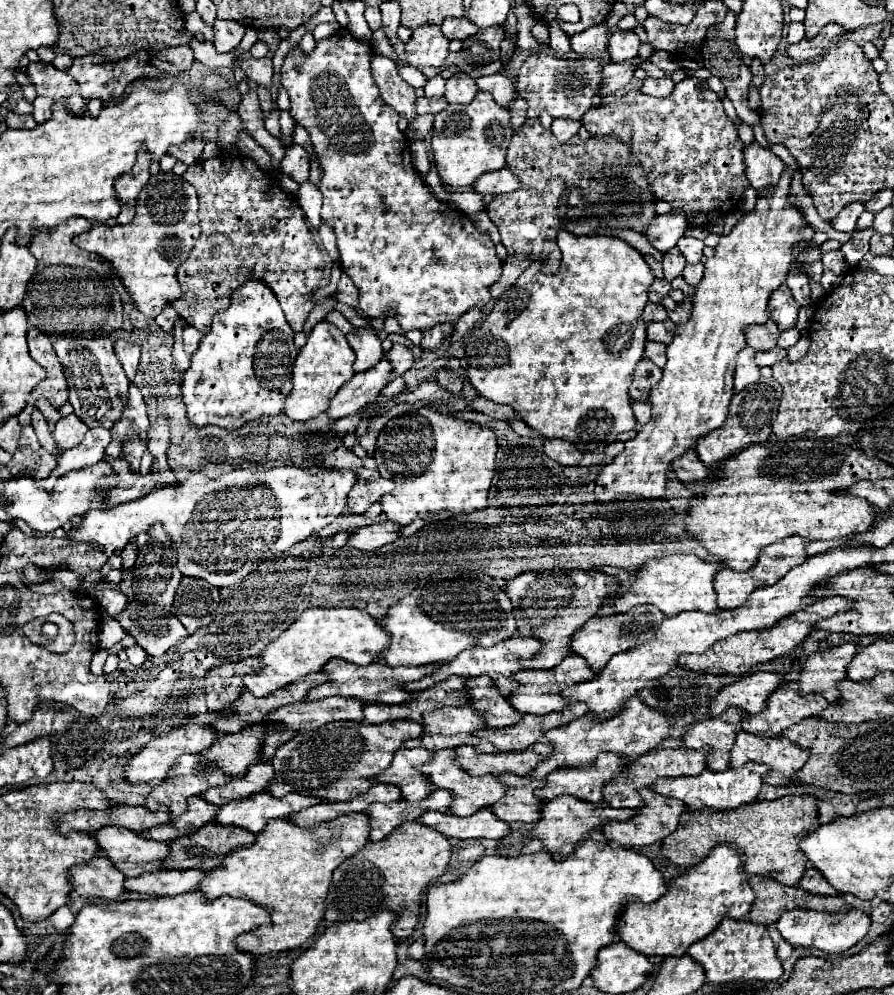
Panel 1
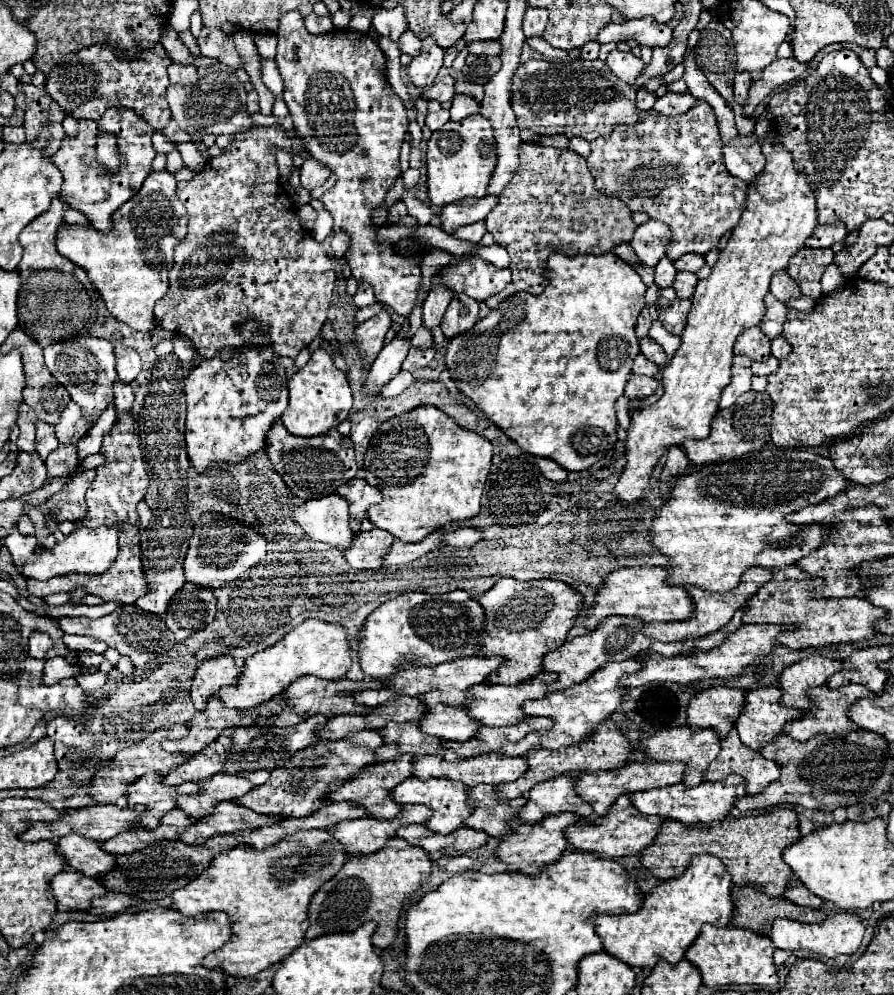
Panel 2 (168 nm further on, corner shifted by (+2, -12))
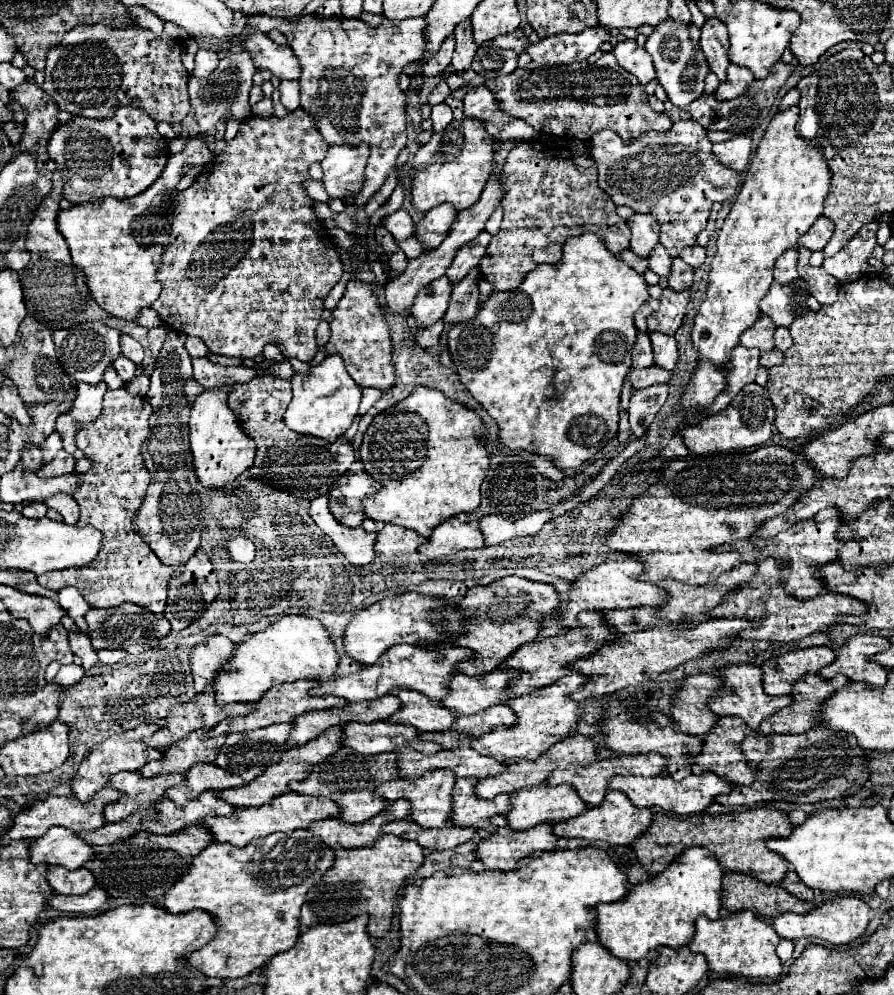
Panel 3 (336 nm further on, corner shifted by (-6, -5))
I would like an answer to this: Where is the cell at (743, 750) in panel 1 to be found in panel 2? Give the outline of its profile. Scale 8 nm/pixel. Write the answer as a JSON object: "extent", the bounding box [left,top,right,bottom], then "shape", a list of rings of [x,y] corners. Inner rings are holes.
{"extent":[705,729,779,795],"shape":[[[737,729],[729,731],[729,735],[721,741],[721,753],[717,759],[707,767],[705,779],[717,781],[731,773],[737,773],[745,779],[745,789],[749,795],[763,791],[771,781],[779,777],[777,763],[761,757],[759,753],[751,751],[739,741]]]}

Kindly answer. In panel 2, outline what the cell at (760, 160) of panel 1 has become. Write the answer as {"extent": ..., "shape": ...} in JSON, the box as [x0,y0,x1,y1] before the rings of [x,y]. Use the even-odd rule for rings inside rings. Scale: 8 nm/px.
{"extent":[723,135,765,181],"shape":[[[739,135],[727,145],[723,145],[723,163],[725,169],[743,181],[753,181],[757,175],[761,175],[761,169],[765,167],[765,157],[761,153],[761,147],[757,143],[759,139],[751,135]]]}

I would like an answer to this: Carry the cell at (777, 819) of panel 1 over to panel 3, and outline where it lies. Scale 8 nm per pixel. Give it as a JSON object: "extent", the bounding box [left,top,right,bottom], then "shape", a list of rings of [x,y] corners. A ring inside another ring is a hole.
{"extent":[631,808,793,884],"shape":[[[753,808],[739,814],[721,814],[721,816],[711,816],[711,814],[669,816],[669,812],[655,812],[651,828],[631,846],[641,866],[653,876],[663,872],[687,848],[705,846],[717,856],[723,868],[755,876],[765,884],[781,884],[781,878],[785,878],[787,874],[787,862],[783,856],[767,848],[767,840],[789,836],[791,832],[793,824],[789,816],[775,808]]]}

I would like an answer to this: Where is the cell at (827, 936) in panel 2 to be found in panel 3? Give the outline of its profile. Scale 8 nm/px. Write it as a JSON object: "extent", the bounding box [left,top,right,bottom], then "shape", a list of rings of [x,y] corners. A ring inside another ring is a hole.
{"extent":[773,896,869,944],"shape":[[[837,896],[827,898],[823,906],[815,908],[809,914],[793,914],[785,912],[775,918],[773,928],[781,938],[797,940],[797,938],[821,938],[831,944],[851,944],[853,940],[861,938],[869,924],[869,906],[857,896]]]}

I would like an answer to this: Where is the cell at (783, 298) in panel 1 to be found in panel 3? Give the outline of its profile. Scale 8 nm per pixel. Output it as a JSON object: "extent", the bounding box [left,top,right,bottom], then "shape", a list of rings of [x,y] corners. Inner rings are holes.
{"extent":[759,280,809,326],"shape":[[[803,280],[785,286],[771,284],[771,290],[761,300],[759,308],[763,314],[769,314],[773,318],[775,326],[791,326],[791,322],[809,308],[805,302],[807,294],[809,288],[805,288]]]}

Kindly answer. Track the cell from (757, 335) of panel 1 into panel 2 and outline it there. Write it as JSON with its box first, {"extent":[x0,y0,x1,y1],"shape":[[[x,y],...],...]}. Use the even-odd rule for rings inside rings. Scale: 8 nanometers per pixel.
{"extent":[735,329,769,361],"shape":[[[747,329],[741,337],[735,341],[735,355],[747,355],[753,361],[765,361],[769,359],[769,337],[759,329]]]}

